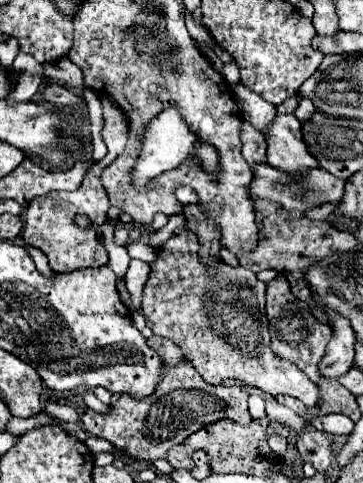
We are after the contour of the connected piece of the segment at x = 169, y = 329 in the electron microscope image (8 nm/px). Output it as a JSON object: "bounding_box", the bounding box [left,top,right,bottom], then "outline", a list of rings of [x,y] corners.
{"bounding_box":[141,230,321,410],"outline":[[[183,230],[183,232],[177,234],[177,236],[171,236],[171,238],[159,248],[157,262],[151,264],[151,274],[149,274],[147,286],[145,286],[145,290],[143,290],[141,312],[143,312],[143,316],[149,320],[149,326],[151,326],[153,334],[163,336],[163,338],[169,338],[171,342],[175,342],[175,344],[185,352],[185,358],[197,368],[197,372],[201,374],[201,378],[203,378],[205,382],[209,382],[209,384],[215,384],[215,386],[217,386],[217,384],[219,384],[221,380],[225,380],[225,378],[237,378],[237,380],[241,380],[241,382],[245,382],[245,384],[251,384],[251,386],[261,388],[263,392],[267,392],[267,394],[271,394],[271,396],[291,396],[291,398],[297,398],[297,400],[301,400],[301,402],[305,404],[307,410],[317,408],[317,406],[319,406],[319,400],[321,400],[321,396],[319,396],[319,386],[317,386],[315,382],[311,382],[295,364],[291,364],[289,360],[275,358],[273,352],[271,352],[269,328],[267,328],[267,314],[265,314],[265,284],[259,282],[251,270],[245,270],[245,268],[243,268],[243,272],[233,272],[233,282],[207,284],[207,282],[213,282],[213,280],[215,280],[215,274],[213,274],[213,278],[209,278],[209,274],[205,274],[205,266],[199,262],[199,242],[197,242],[197,236],[195,236],[193,232],[189,232],[189,230]]]}

